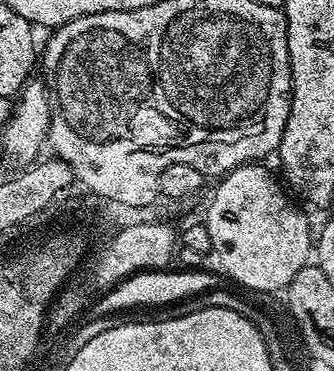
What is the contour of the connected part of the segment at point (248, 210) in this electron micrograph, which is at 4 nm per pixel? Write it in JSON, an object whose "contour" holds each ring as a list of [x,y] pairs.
{"contour":[[[250,163],[224,174],[216,182],[217,190],[209,201],[209,210],[203,216],[203,222],[211,237],[212,252],[217,255],[222,271],[234,281],[232,284],[254,289],[257,293],[273,293],[276,289],[281,291],[288,287],[302,267],[310,264],[311,233],[309,237],[309,221],[293,206],[294,198],[287,192],[278,174],[263,166],[261,163]]]}

